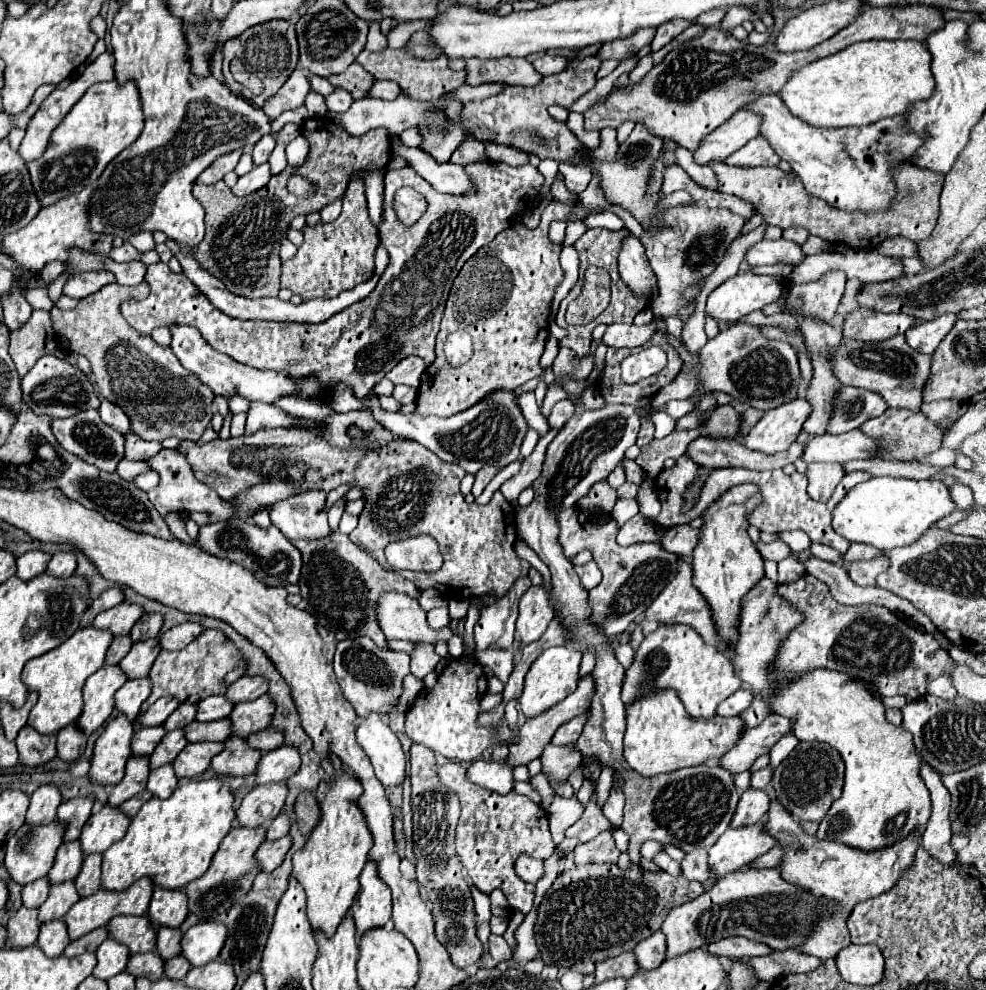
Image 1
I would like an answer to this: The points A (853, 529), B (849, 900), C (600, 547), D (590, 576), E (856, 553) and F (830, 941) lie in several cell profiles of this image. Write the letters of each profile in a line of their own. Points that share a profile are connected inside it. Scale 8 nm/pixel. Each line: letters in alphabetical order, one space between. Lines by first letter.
A
B F
C
D
E

